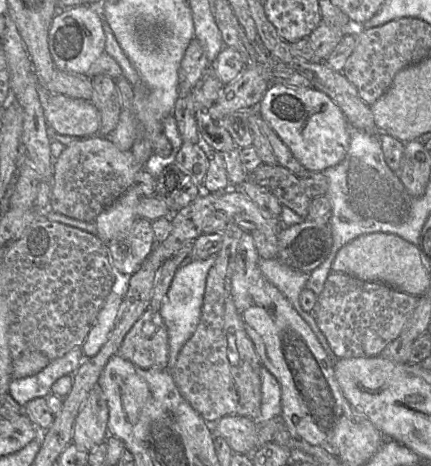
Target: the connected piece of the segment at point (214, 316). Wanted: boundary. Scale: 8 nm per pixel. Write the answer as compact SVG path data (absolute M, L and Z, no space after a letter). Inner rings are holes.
M228 222L221 232L221 248L216 254L215 262L209 269L201 309L200 321L193 335L181 348L176 364L170 370L173 380L182 397L209 424L214 424L227 415L240 415L256 420L260 413L261 380L260 369L263 366L255 350L253 342L244 328L231 296L231 274L237 248L245 230L234 223ZM227 350L238 353L238 365L229 362Z

